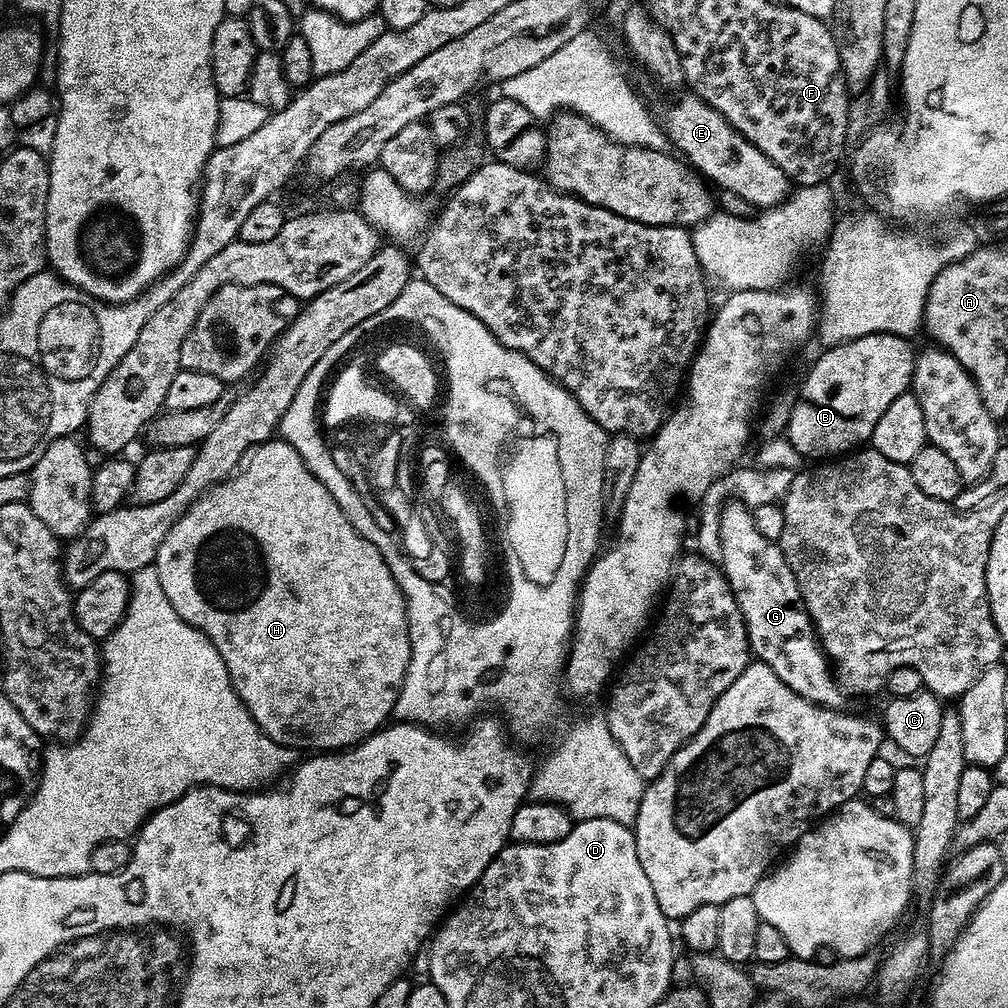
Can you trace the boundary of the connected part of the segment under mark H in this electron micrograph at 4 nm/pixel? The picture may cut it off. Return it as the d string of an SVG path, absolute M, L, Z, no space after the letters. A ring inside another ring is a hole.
M273 438L259 445L239 471L199 496L184 511L182 518L170 526L170 534L162 538L162 546L158 546L154 563L162 590L166 590L166 598L170 598L170 606L178 610L187 624L206 634L206 638L218 650L222 662L226 662L226 670L238 698L254 722L274 742L297 750L343 750L359 744L389 723L396 707L396 693L400 691L410 666L408 603L404 601L402 590L394 574L390 574L390 566L386 566L379 550L349 522L339 500L330 494L330 490L326 490L326 486L322 486L298 450L294 450L294 446L290 446L283 438Z

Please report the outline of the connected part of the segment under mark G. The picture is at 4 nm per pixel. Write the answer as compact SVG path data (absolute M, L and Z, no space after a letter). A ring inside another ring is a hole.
M735 498L729 501L718 512L718 547L724 577L728 579L742 610L751 655L759 663L770 666L770 670L774 670L774 674L778 674L778 678L786 682L786 686L790 686L790 690L794 690L811 704L843 709L845 689L834 678L830 661L821 649L808 611L804 609L798 582L779 543L758 534L752 509L747 504Z

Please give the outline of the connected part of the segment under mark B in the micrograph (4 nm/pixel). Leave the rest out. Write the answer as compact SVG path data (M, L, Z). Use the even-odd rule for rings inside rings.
M865 331L864 335L859 336L857 340L846 340L842 344L825 347L825 352L813 362L812 369L809 370L808 377L805 378L804 385L800 388L800 396L798 392L798 399L792 405L792 414L786 429L786 437L793 444L793 448L797 450L798 454L812 462L824 462L829 458L843 457L845 454L851 453L871 441L874 426L878 426L878 418L882 418L882 414L888 409L890 402L894 402L894 398L898 398L902 393L911 389L912 375L914 374L918 352L917 349L912 349L912 344L908 340L911 339L905 338L903 335L895 336L889 332Z

